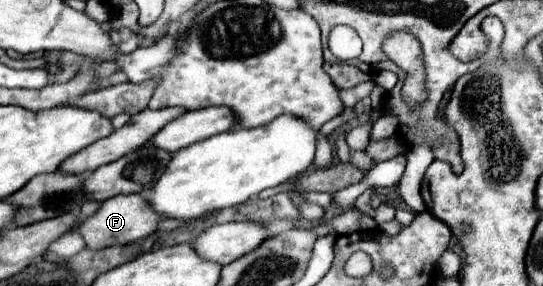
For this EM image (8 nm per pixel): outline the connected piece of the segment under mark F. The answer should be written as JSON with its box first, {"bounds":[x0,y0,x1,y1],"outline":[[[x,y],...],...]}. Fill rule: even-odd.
{"bounds":[76,194,160,250],"outline":[[[128,194],[128,196],[114,196],[110,200],[104,200],[102,206],[92,216],[88,216],[82,224],[76,226],[76,230],[84,238],[86,248],[102,250],[108,246],[122,246],[146,238],[150,232],[156,230],[158,220],[160,218],[156,218],[152,210],[144,210],[144,198],[140,194]]]}

